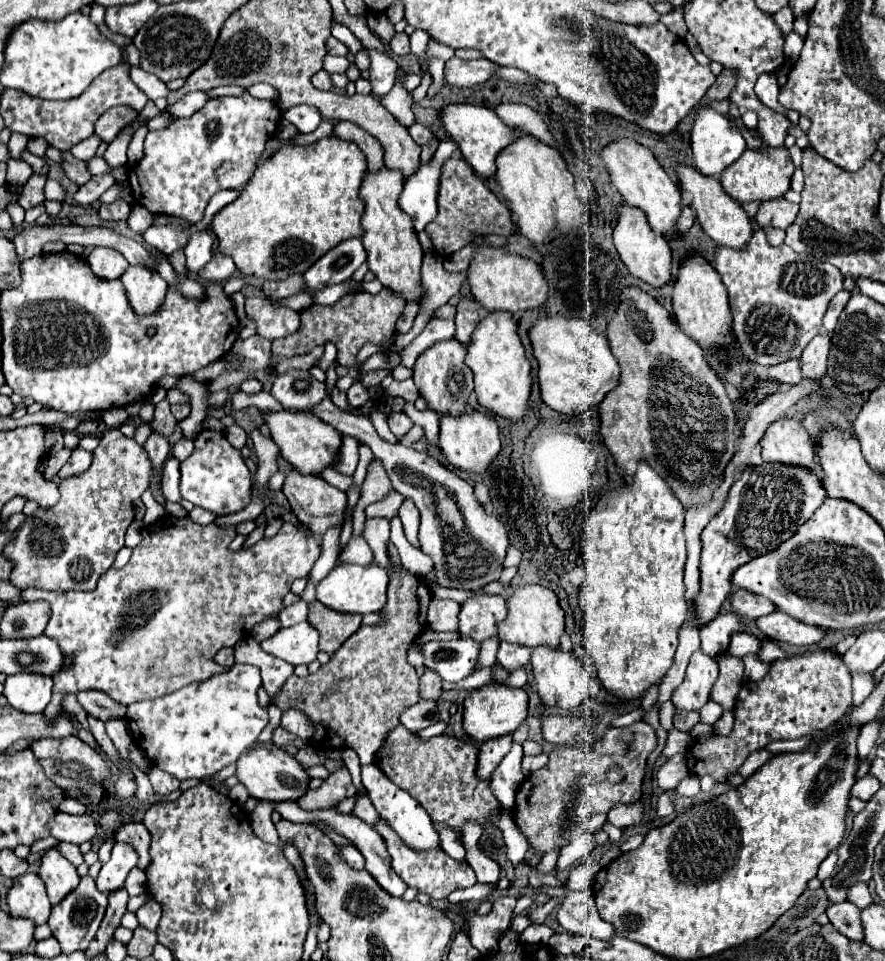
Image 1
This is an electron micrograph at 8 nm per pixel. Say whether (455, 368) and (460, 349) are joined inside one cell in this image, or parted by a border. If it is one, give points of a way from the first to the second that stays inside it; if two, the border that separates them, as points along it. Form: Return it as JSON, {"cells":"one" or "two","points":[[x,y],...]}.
{"cells":"one","points":[[457,360]]}

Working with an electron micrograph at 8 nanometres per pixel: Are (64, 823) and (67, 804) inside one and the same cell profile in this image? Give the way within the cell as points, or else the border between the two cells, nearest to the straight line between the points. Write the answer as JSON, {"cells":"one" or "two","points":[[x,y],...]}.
{"cells":"two","points":[[59,811],[65,812],[65,814],[70,814],[71,816],[82,816],[82,814],[85,814],[90,811]]}

